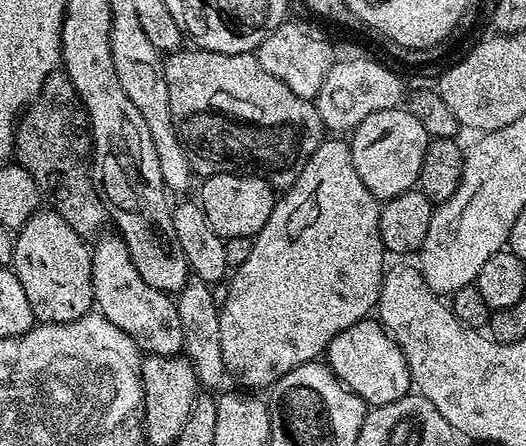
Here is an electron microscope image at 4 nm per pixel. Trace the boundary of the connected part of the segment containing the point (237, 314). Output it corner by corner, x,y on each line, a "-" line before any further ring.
325,137
324,141
320,143
320,147
314,152
314,156
310,156
310,160
306,160
306,168
302,168
298,180
294,180
294,184
287,187
277,197
274,208
270,212
270,220
266,220
266,224
252,239
249,258
241,266
237,266
231,271
230,281
227,283
229,296
226,299
226,304
223,304
219,309
221,320
219,331
222,336
223,363
227,373
241,382
241,387
264,386
263,388
270,388
279,378
286,376
286,372
290,372
307,362
317,361
327,351
330,340
334,340
334,336
338,336
338,332
346,332
346,328
358,324
377,309
380,289
386,273
386,261
384,262
386,251
380,235
382,202
381,199
372,195
370,188
366,188
366,184
362,184
362,180
358,177
358,172
354,168
352,147
345,139
343,142
340,138
343,137

